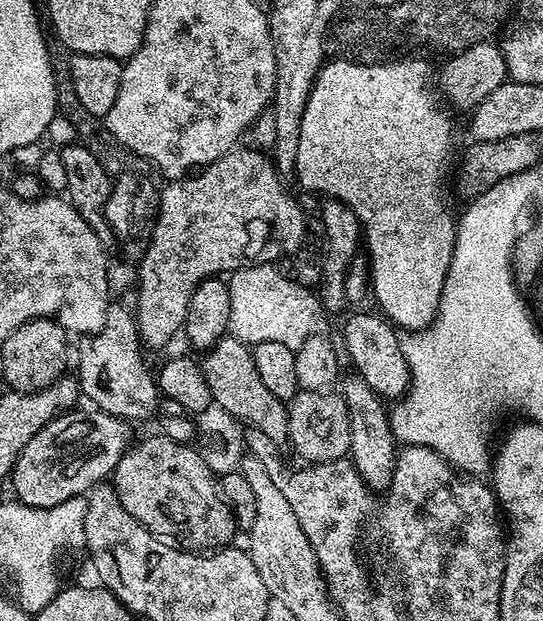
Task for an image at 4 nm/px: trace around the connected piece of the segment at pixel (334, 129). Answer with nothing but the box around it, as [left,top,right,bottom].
[295,57,457,333]

